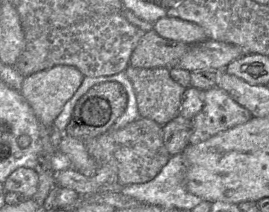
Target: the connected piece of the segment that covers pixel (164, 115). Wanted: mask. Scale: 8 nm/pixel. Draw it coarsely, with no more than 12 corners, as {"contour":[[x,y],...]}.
{"contour":[[129,65],[141,117],[163,126],[186,88],[168,68]]}

